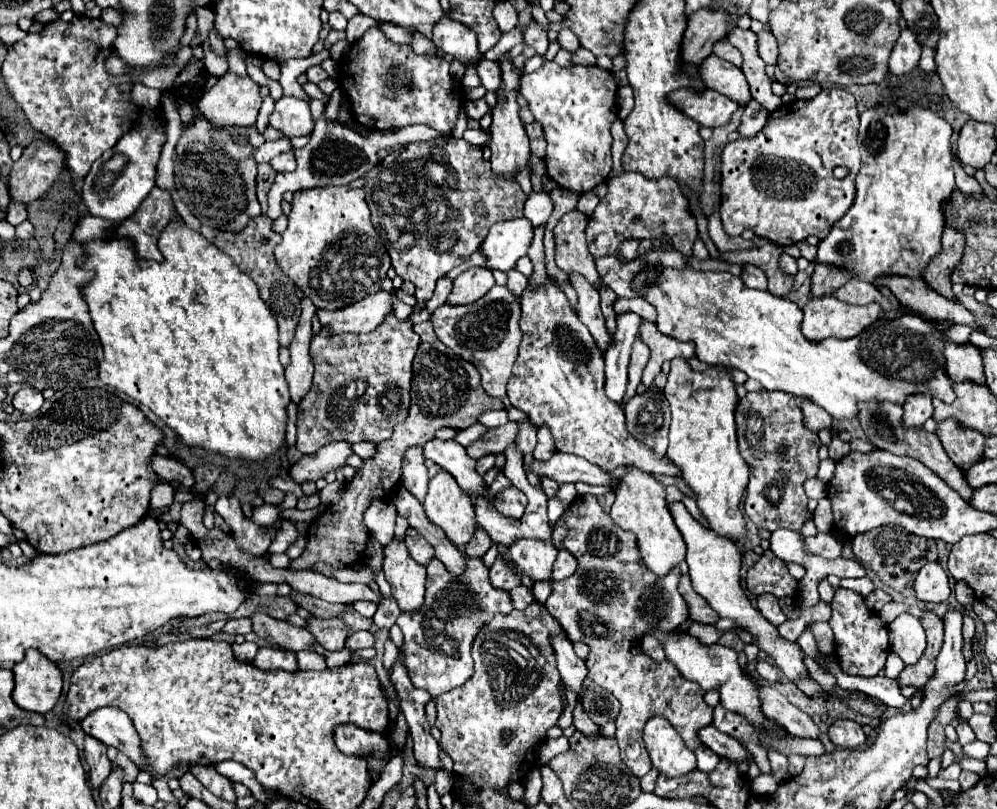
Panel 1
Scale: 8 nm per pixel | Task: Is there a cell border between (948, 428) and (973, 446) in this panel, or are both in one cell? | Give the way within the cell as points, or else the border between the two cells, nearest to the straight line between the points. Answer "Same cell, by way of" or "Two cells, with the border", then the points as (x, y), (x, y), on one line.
Same cell, by way of (959, 438)

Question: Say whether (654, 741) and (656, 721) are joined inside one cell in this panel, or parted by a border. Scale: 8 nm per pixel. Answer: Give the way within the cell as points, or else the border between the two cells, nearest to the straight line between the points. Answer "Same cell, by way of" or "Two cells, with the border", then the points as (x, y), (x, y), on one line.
Same cell, by way of (655, 741), (653, 732)

